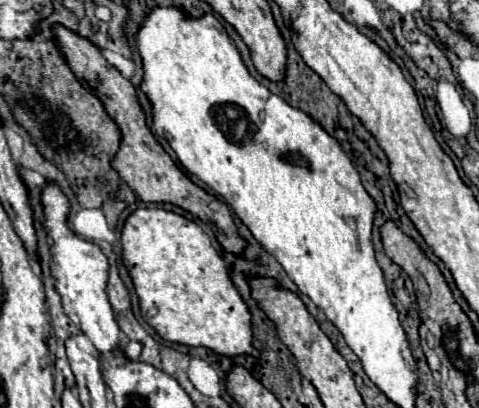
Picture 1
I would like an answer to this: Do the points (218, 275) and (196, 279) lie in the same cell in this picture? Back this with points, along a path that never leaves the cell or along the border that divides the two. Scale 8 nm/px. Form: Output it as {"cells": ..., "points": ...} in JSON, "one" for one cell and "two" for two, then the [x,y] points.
{"cells":"one","points":[[207,280]]}

